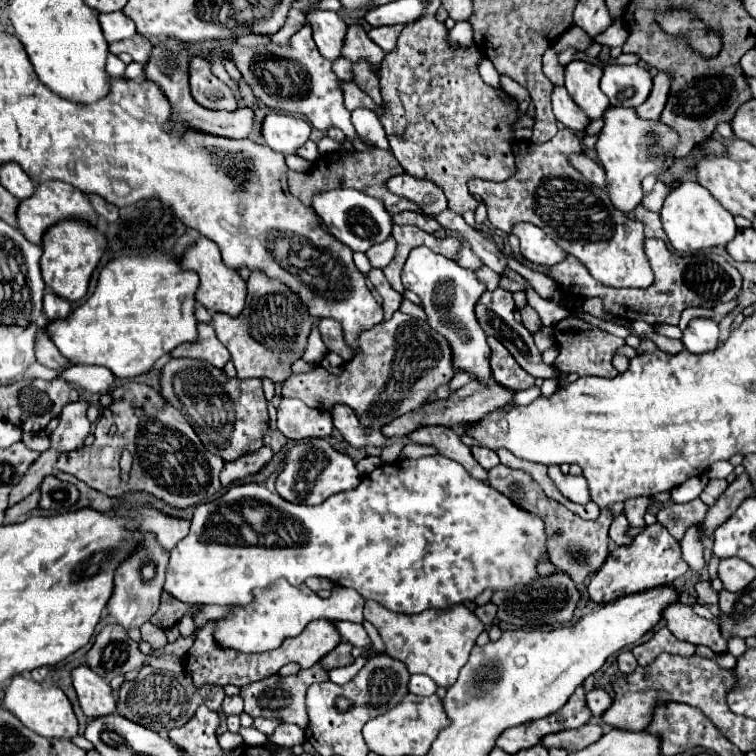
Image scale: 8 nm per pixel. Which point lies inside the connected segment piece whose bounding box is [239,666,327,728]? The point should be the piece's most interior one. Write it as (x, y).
(275, 697)

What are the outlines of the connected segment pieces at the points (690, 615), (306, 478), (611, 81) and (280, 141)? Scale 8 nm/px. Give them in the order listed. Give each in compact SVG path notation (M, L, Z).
M677 600L663 610L663 618L667 622L667 628L679 640L709 646L713 652L719 652L719 654L727 650L727 642L723 640L719 626L707 618L697 616L691 610L691 606Z
M325 438L295 442L283 458L285 460L281 462L281 470L275 480L275 490L281 498L295 504L321 504L327 496L351 490L361 480L355 462L347 454L337 452Z
M607 64L603 68L601 90L611 100L611 106L639 106L647 100L651 86L653 76L639 64Z
M269 114L263 120L265 142L285 156L297 154L297 150L309 140L311 126L297 116L289 114Z

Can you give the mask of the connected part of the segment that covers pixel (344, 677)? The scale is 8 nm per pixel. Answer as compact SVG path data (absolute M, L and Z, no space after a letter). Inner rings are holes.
M365 654L361 658L357 658L353 665L329 670L329 680L339 685L345 684L359 672L359 668L363 664L365 664Z

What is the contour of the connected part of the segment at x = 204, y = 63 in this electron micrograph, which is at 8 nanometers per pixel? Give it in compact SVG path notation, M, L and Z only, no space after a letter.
M193 56L189 62L189 86L197 104L209 110L229 110L237 108L237 98L213 72L211 62L199 56Z

